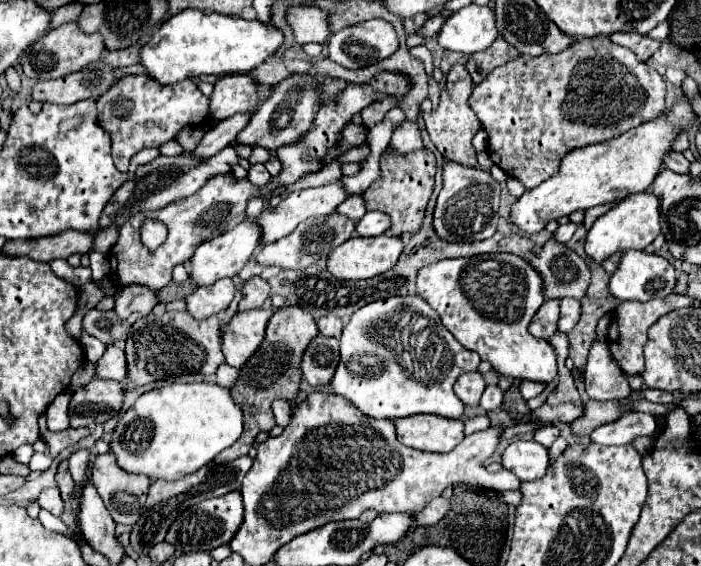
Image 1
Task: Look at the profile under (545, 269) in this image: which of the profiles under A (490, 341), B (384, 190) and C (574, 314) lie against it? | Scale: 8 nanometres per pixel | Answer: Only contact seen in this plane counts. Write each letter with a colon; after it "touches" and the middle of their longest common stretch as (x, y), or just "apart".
A: touches (540, 276)
B: apart
C: touches (570, 297)

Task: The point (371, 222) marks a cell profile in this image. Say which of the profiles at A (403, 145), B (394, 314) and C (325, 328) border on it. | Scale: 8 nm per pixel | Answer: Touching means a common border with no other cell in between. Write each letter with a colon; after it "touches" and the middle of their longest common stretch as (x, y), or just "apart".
A: apart
B: apart
C: apart

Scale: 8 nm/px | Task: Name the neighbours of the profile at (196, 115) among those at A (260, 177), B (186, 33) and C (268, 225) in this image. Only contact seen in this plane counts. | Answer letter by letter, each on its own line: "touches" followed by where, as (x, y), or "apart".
A: apart
B: touches (170, 84)
C: apart

